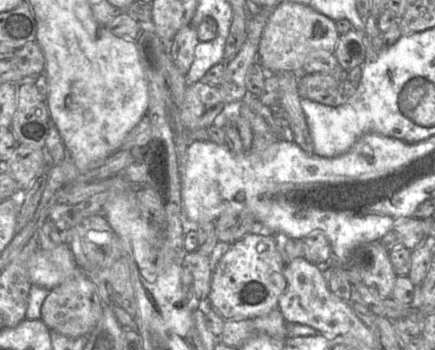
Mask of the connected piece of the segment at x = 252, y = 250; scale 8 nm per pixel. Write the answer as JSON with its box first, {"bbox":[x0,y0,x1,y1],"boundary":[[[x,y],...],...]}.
{"bbox":[207,232,287,321],"boundary":[[[267,232],[247,233],[224,249],[216,261],[207,297],[208,306],[216,310],[225,321],[266,315],[271,310],[278,308],[279,298],[286,288],[284,268],[287,261],[281,248],[281,238],[276,238]]]}

